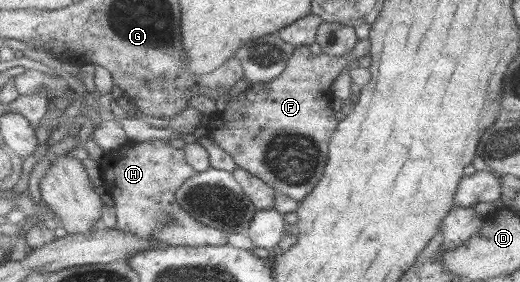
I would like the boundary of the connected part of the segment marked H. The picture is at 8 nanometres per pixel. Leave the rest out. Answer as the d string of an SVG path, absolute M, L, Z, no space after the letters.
M148 139L145 141L128 141L124 142L122 147L112 150L110 153L105 152L98 160L99 169L101 170L101 181L104 191L113 198L115 209L116 231L122 233L132 233L138 239L154 239L162 246L185 246L196 247L198 245L220 245L227 244L228 235L208 227L190 217L178 203L176 203L174 192L185 179L192 177L197 171L192 169L185 160L183 149L177 149L170 146L161 139Z

